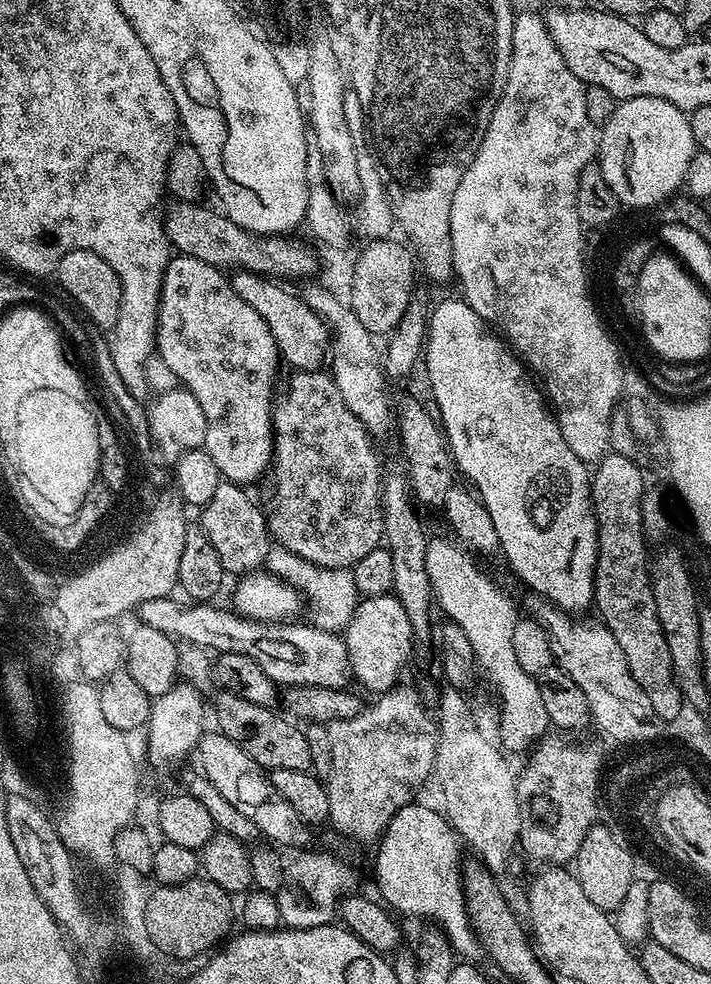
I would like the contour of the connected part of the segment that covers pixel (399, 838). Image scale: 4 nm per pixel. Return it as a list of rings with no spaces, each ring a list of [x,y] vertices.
[[[413,802],[402,806],[402,810],[398,810],[394,818],[390,818],[384,835],[375,845],[375,848],[377,847],[376,888],[380,891],[379,899],[393,913],[401,912],[404,916],[421,916],[422,919],[428,920],[424,922],[431,922],[448,937],[453,953],[460,955],[461,952],[464,955],[461,957],[472,958],[470,956],[478,952],[478,941],[475,932],[472,931],[472,924],[468,921],[468,911],[464,905],[464,887],[460,881],[462,844],[452,825],[448,823],[447,816],[441,814],[437,809],[436,812],[424,804]]]

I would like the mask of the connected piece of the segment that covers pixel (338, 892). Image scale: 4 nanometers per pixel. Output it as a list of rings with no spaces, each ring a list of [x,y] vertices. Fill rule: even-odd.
[[[300,850],[293,860],[284,865],[284,881],[274,893],[280,924],[285,928],[313,928],[331,924],[337,919],[340,901],[353,895],[356,888],[356,872],[348,864],[343,864],[328,852]]]

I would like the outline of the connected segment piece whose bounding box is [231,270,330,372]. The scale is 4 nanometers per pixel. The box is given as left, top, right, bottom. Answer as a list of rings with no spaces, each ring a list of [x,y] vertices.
[[[240,270],[235,275],[231,277],[234,290],[238,290],[238,296],[250,302],[250,306],[262,314],[262,322],[270,326],[270,334],[274,334],[281,361],[289,364],[292,370],[317,371],[330,352],[330,329],[324,320],[314,314],[314,310],[310,310],[310,306],[306,306],[306,302],[295,291],[287,292],[283,283],[273,282],[268,276],[254,272]]]

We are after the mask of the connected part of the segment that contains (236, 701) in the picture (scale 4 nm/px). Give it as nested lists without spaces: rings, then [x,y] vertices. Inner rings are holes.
[[[220,690],[216,696],[215,727],[230,742],[238,742],[258,766],[265,770],[302,770],[311,769],[310,747],[304,737],[303,727],[295,728],[291,719],[279,716],[279,711],[266,706],[254,706],[254,702],[246,702],[246,698],[238,698],[238,694]],[[217,695],[217,696],[216,696]]]

